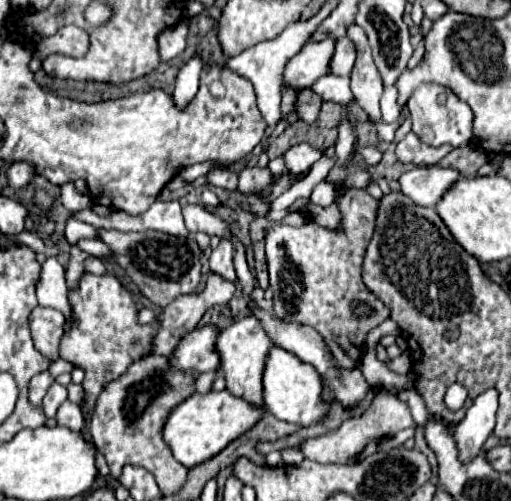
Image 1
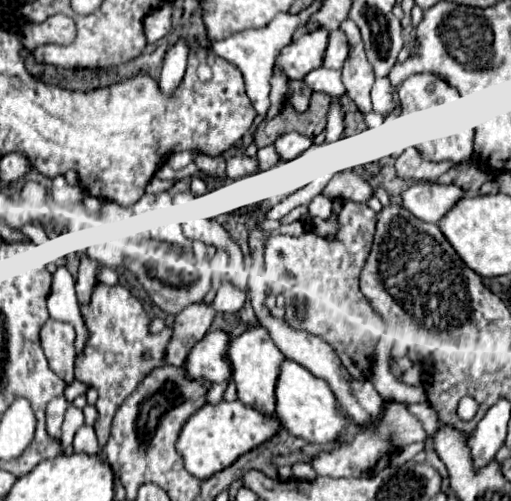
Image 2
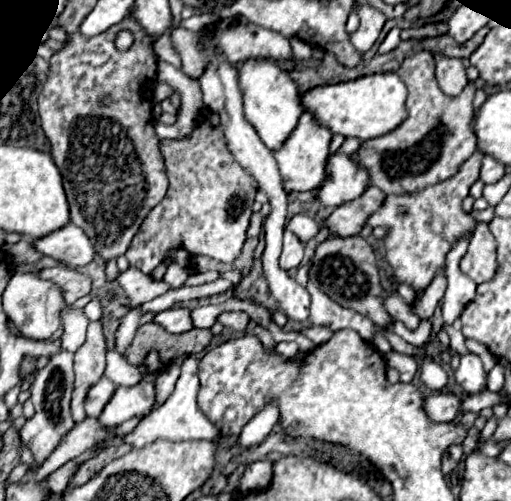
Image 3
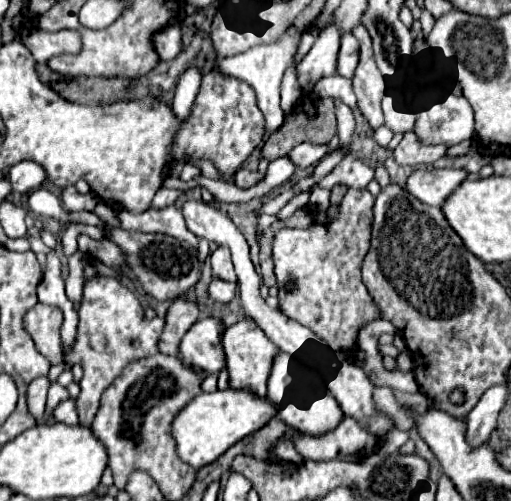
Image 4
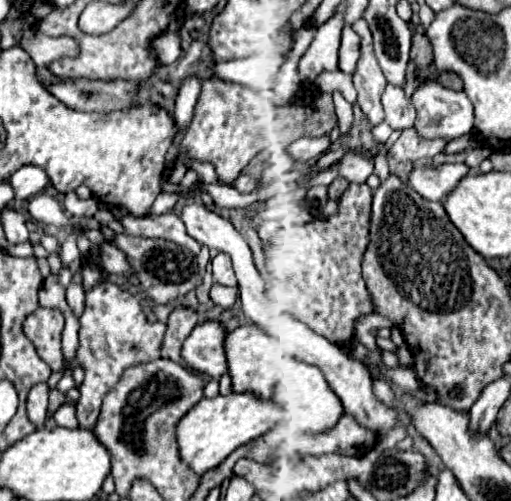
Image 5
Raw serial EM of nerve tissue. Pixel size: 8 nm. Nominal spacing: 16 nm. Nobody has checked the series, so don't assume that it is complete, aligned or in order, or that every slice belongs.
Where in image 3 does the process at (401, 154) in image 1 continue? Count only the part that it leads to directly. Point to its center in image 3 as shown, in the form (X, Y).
(74, 284)

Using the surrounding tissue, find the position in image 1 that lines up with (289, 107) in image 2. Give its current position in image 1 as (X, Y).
(299, 117)

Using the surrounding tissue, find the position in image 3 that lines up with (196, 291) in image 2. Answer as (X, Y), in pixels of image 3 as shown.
(332, 247)

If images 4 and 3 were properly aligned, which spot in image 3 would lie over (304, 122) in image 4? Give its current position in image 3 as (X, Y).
(162, 351)

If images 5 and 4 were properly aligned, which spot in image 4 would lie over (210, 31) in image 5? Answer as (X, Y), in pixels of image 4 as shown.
(209, 26)

